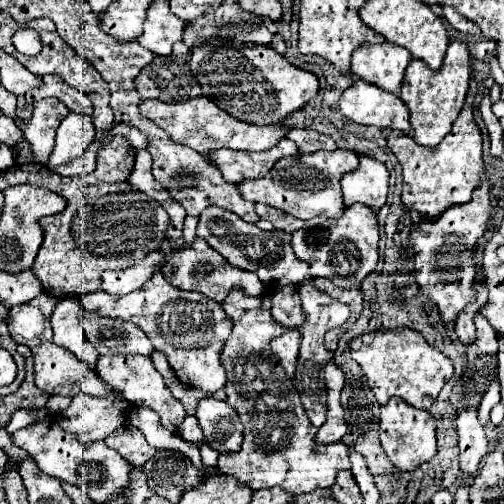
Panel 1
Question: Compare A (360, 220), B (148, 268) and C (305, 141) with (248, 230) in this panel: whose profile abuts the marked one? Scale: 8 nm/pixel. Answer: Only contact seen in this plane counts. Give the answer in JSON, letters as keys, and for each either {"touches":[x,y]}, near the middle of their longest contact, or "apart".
{"A":{"touches":[298,256]},"B":"apart","C":"apart"}

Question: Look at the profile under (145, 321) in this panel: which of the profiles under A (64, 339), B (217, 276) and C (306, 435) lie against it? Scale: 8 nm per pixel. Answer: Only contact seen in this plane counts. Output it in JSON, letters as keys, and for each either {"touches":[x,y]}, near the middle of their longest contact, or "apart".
{"A":{"touches":[81,304]},"B":{"touches":[187,289]},"C":{"touches":[225,343]}}

